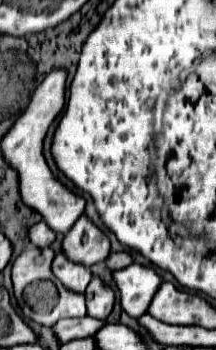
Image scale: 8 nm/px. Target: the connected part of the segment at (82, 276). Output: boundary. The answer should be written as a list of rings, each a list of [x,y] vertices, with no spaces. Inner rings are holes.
[[[57,253],[53,259],[53,275],[63,283],[63,287],[69,287],[69,291],[77,293],[83,293],[91,281],[91,271],[87,267],[67,261],[63,253]]]

